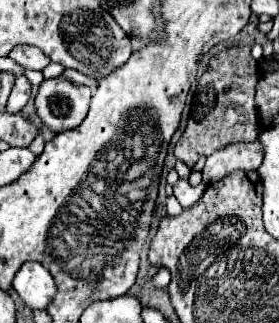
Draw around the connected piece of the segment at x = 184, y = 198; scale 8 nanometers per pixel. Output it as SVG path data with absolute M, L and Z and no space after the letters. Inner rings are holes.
M177 180L177 184L173 186L173 194L183 208L191 208L203 196L203 192L205 192L205 182L201 182L199 186L191 186L187 180Z

